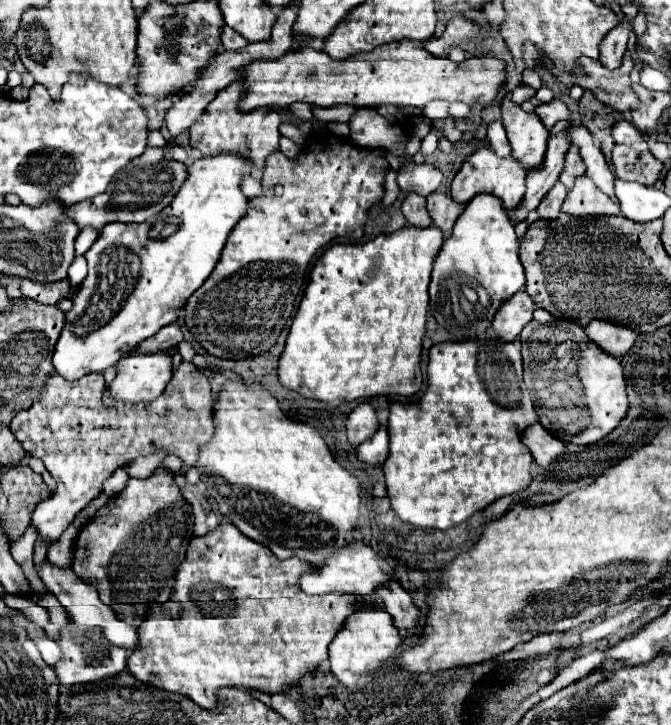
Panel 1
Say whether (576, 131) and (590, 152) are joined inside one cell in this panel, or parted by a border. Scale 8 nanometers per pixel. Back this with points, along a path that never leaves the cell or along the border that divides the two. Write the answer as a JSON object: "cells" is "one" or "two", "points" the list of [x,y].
{"cells":"one","points":[[587,142]]}

